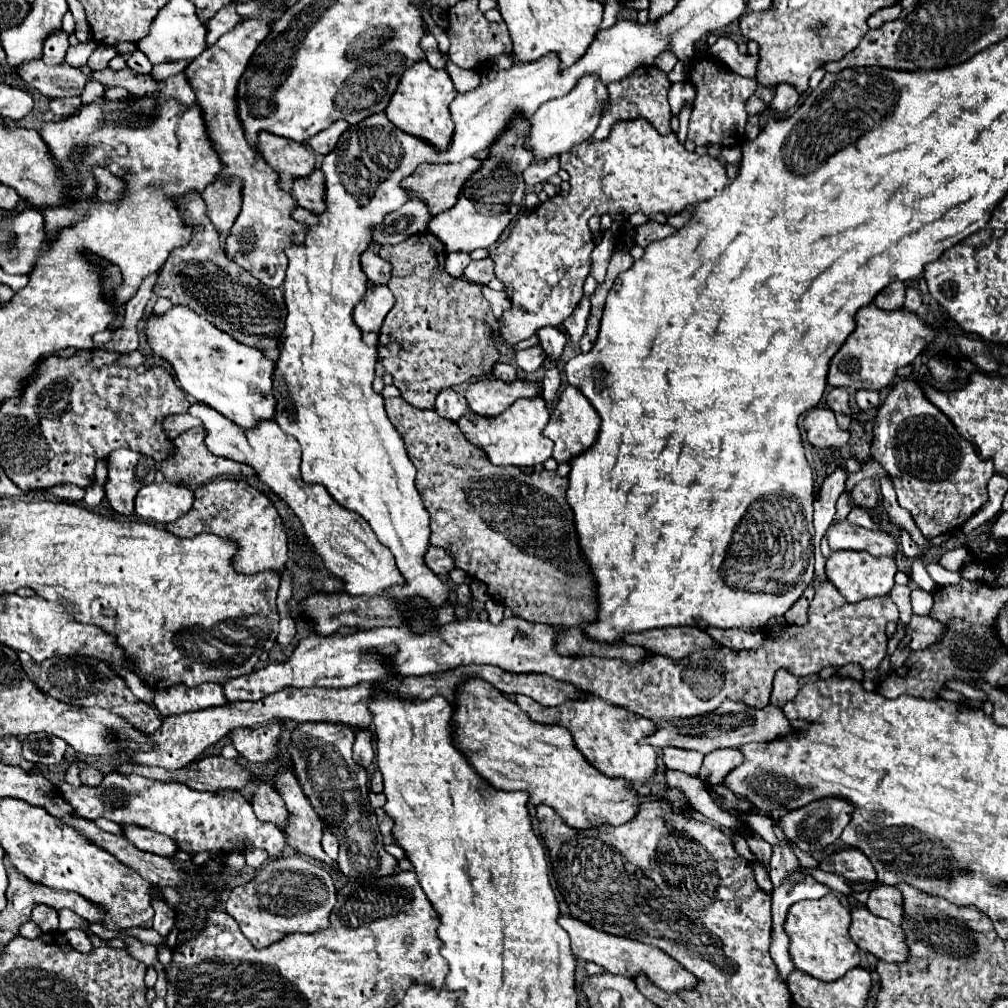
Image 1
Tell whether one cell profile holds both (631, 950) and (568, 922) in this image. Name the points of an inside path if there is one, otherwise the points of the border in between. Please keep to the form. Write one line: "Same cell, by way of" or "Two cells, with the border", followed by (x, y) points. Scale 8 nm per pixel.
Same cell, by way of (623, 944)

